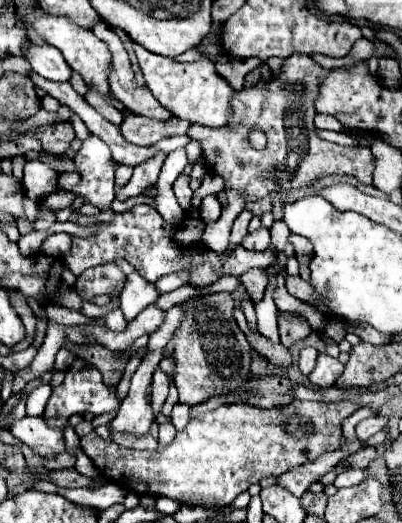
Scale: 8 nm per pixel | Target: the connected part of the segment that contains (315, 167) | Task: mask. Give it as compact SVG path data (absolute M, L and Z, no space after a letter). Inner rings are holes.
M292 55L284 61L280 73L270 77L270 83L258 81L252 87L234 91L234 95L230 99L231 118L227 126L212 129L212 127L204 127L204 125L190 125L190 131L186 135L202 145L202 157L204 157L204 165L206 165L208 173L220 175L224 179L224 187L242 195L244 201L264 199L272 191L300 189L322 177L328 177L328 175L352 175L362 185L372 185L372 173L374 173L376 165L374 165L374 155L372 155L370 147L340 147L340 145L328 143L316 135L318 129L314 125L314 117L316 117L314 99L318 97L318 87L322 85L322 79L328 73L330 71L320 67L312 57ZM254 129L260 129L266 133L268 143L262 151L252 149L248 143L248 135ZM290 137L292 137L292 149L290 149L292 151L292 169L288 165L288 139Z

